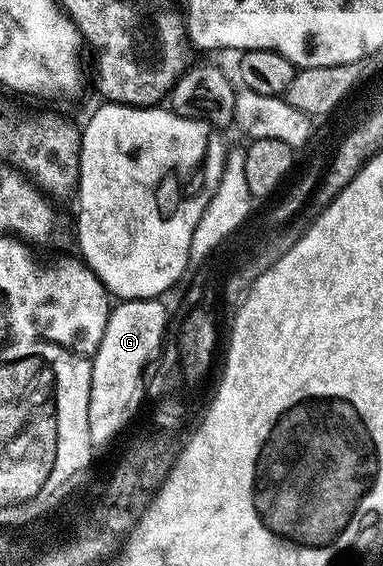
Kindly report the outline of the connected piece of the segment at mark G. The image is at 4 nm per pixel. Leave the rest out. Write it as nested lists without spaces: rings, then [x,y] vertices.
[[[136,298],[119,301],[111,309],[104,336],[94,348],[90,377],[90,430],[99,441],[110,437],[126,419],[134,422],[137,410],[142,404],[144,406],[146,383],[142,379],[151,365],[149,355],[156,348],[163,349],[158,342],[158,335],[162,336],[168,331],[164,303],[156,298]]]

